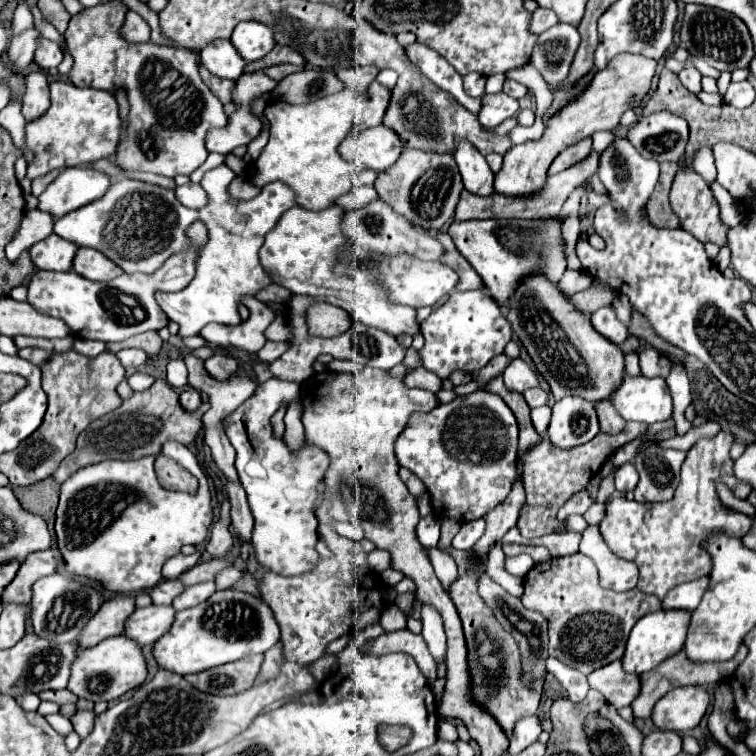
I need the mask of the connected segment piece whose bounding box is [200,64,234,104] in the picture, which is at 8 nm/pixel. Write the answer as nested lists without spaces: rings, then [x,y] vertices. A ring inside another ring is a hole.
[[[200,64],[200,76],[202,76],[202,80],[208,84],[208,88],[214,92],[214,96],[222,104],[232,102],[232,88],[234,88],[234,82],[232,80],[224,80],[224,78],[218,78],[218,76],[210,74],[202,64]]]

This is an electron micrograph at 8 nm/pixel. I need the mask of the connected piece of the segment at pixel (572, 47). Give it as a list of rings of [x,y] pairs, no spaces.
[[[560,22],[538,36],[538,44],[532,52],[530,62],[550,86],[558,86],[568,76],[578,44],[578,30],[570,24]]]

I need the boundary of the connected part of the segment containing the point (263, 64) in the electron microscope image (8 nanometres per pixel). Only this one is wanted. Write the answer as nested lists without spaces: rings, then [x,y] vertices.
[[[276,44],[274,50],[266,58],[262,58],[258,62],[248,62],[246,64],[246,74],[248,72],[260,72],[260,70],[264,70],[268,66],[274,66],[274,64],[296,64],[296,66],[304,66],[306,60],[304,60],[304,56],[298,50],[294,50],[290,46],[278,46]]]

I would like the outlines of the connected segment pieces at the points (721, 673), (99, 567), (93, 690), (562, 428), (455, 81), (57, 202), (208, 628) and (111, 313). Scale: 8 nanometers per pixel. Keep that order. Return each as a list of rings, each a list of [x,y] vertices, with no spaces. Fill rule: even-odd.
[[[740,644],[736,656],[732,660],[726,660],[726,662],[718,662],[718,664],[698,664],[698,662],[692,662],[686,652],[678,652],[678,656],[670,656],[670,660],[664,660],[662,664],[658,664],[658,668],[654,668],[654,672],[644,672],[642,674],[642,692],[640,696],[632,702],[632,710],[634,710],[634,716],[644,720],[652,714],[652,708],[654,704],[666,694],[670,692],[672,688],[678,688],[678,686],[686,686],[686,684],[702,684],[702,686],[712,686],[720,680],[726,680],[732,676],[734,668],[746,658],[746,646]]]
[[[166,442],[162,454],[174,458],[198,480],[196,492],[172,492],[162,488],[154,472],[152,456],[144,456],[138,460],[104,460],[80,468],[60,486],[60,504],[56,508],[56,536],[68,572],[94,578],[112,592],[128,594],[150,590],[162,580],[162,566],[168,558],[176,556],[184,544],[198,546],[206,540],[208,526],[212,522],[212,504],[208,476],[204,468],[190,452],[190,448],[178,442]]]
[[[124,634],[112,636],[78,654],[76,662],[72,664],[72,676],[70,676],[68,690],[92,702],[98,702],[98,700],[108,702],[108,700],[120,698],[132,688],[138,688],[146,680],[146,674],[148,674],[148,666],[146,666],[146,656],[144,656],[142,646]]]
[[[568,396],[552,406],[552,420],[546,430],[546,436],[550,444],[554,444],[554,448],[576,448],[590,442],[596,434],[598,418],[592,402]]]
[[[420,42],[408,44],[404,50],[406,50],[406,56],[410,58],[410,62],[416,64],[436,86],[440,86],[442,90],[450,92],[472,114],[480,112],[482,98],[466,96],[466,92],[462,90],[462,76],[440,54],[436,54],[434,50],[426,48]]]
[[[66,168],[38,198],[38,208],[60,218],[106,194],[112,180],[94,168]]]
[[[240,590],[214,592],[206,602],[180,610],[168,634],[154,644],[156,662],[180,676],[198,674],[202,670],[236,662],[252,654],[264,654],[280,640],[280,628],[274,612],[260,596]]]
[[[186,248],[170,256],[154,274],[122,274],[110,282],[92,282],[76,272],[44,272],[38,270],[28,284],[28,302],[42,314],[64,320],[76,338],[90,338],[102,342],[120,342],[130,336],[160,330],[168,324],[168,316],[154,300],[156,290],[180,290],[187,286],[196,268],[198,250]],[[180,270],[180,278],[178,278]],[[168,272],[168,274],[166,274]],[[180,280],[180,286],[178,286]]]

